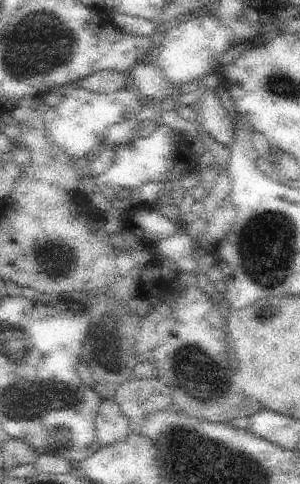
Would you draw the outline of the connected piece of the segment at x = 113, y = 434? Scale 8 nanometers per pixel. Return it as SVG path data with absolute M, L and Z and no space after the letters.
M114 398L103 399L99 408L95 429L99 446L112 446L127 439L133 432L129 418L121 412Z

